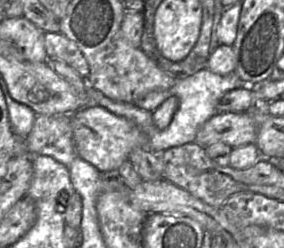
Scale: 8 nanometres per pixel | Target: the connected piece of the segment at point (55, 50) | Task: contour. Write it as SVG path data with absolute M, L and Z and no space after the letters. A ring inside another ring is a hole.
M45 33L44 44L48 59L60 60L73 68L80 77L87 78L88 63L74 42L61 33Z

